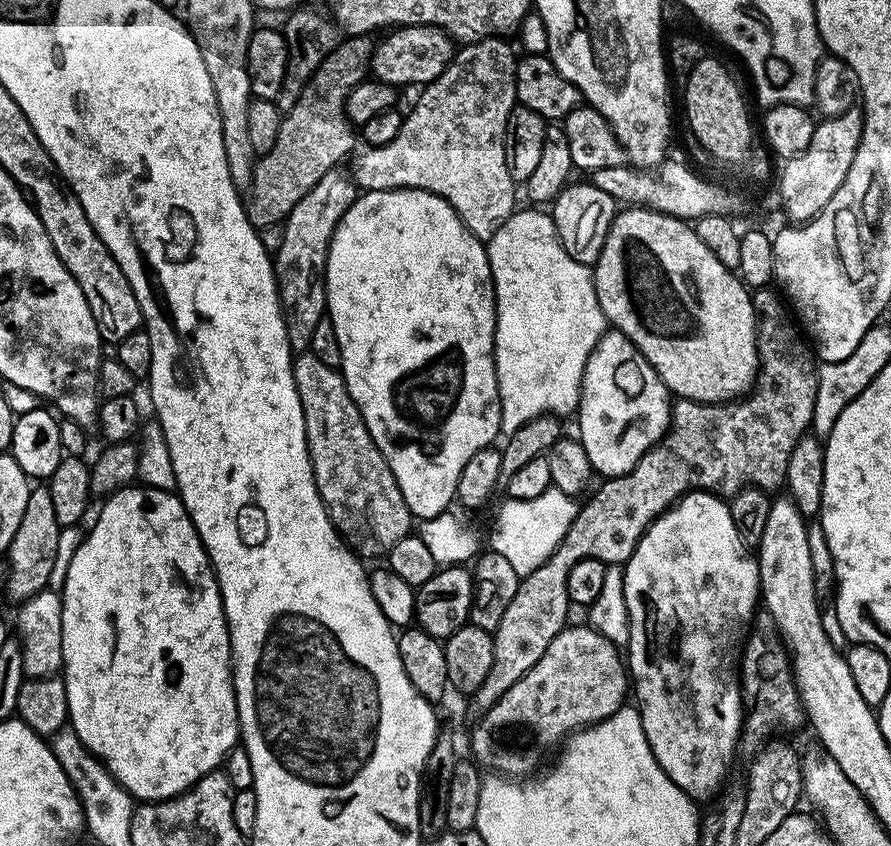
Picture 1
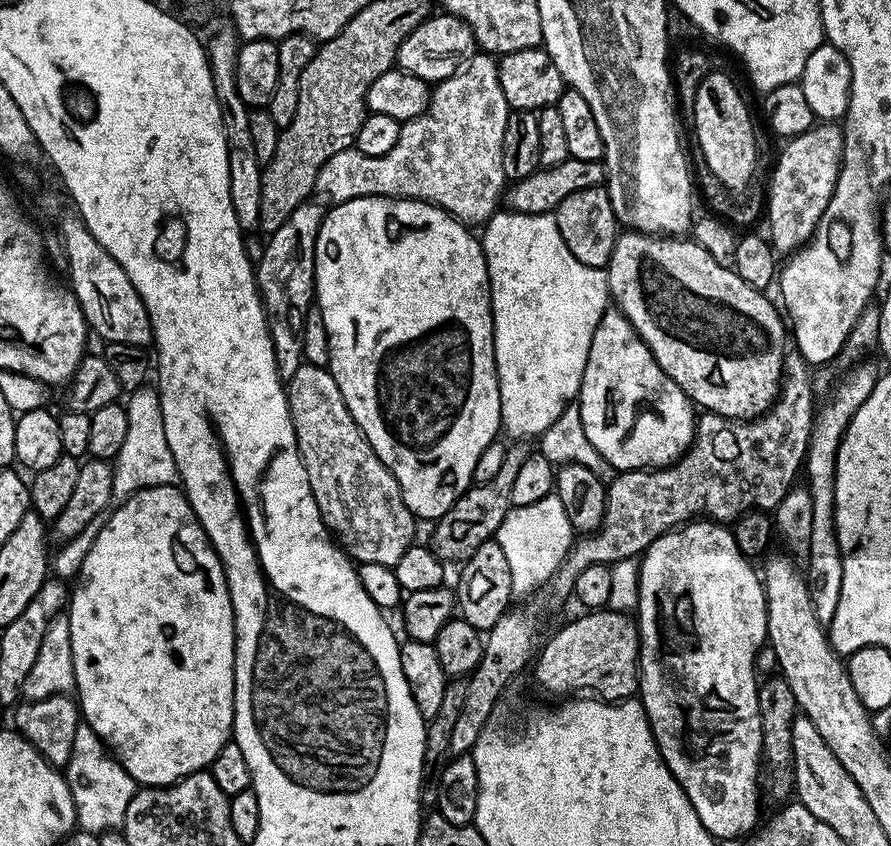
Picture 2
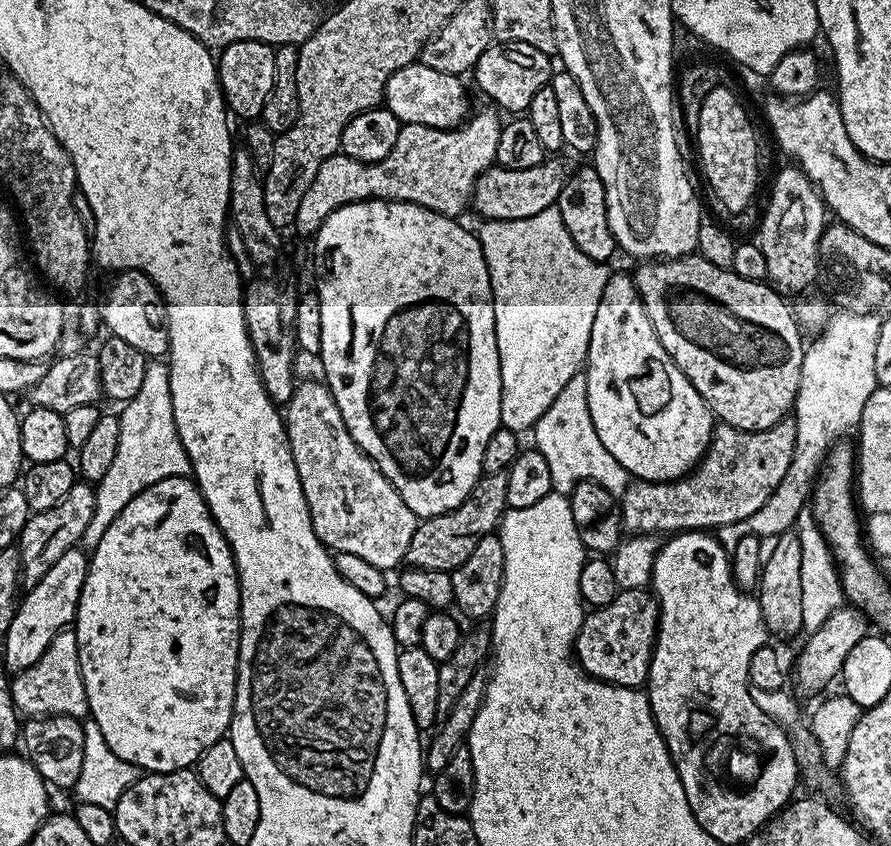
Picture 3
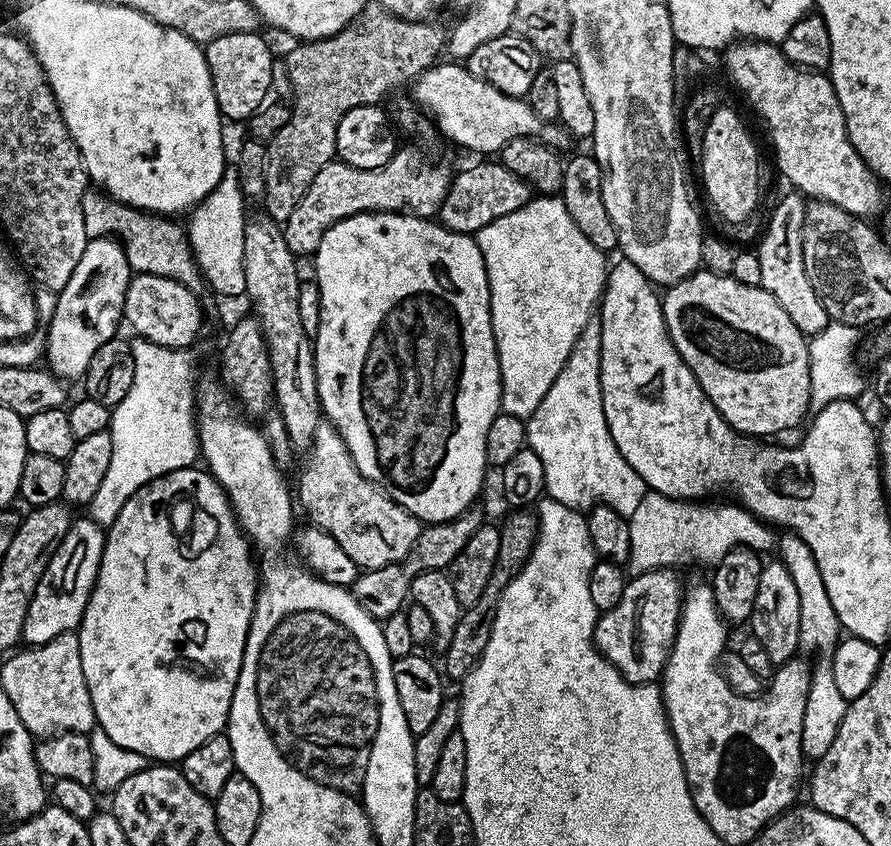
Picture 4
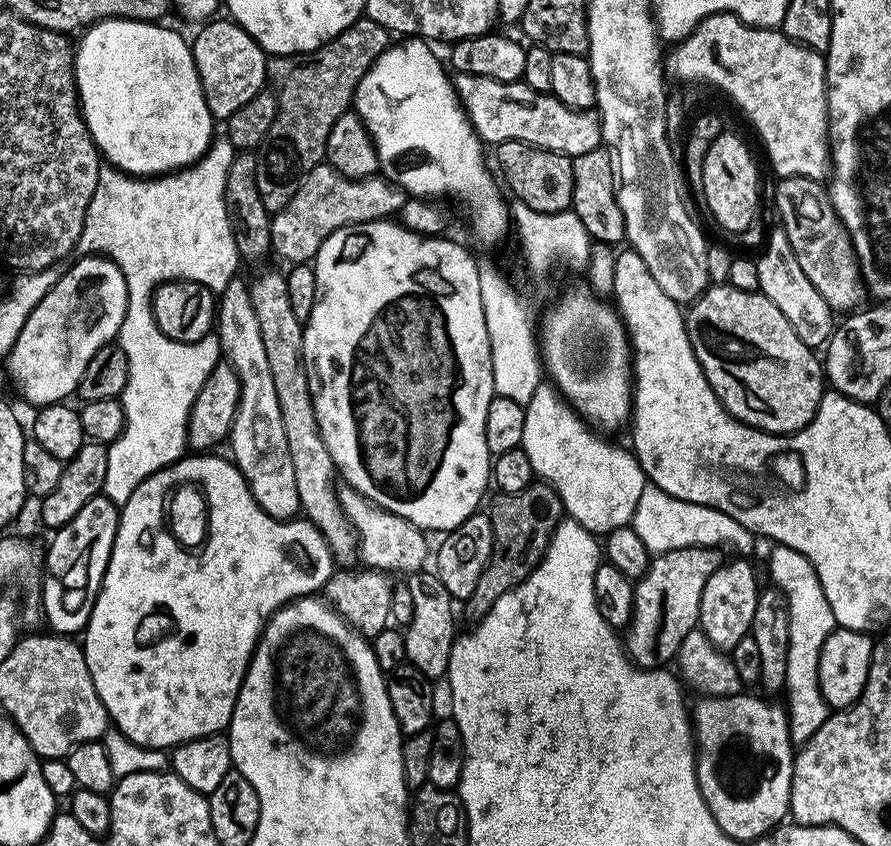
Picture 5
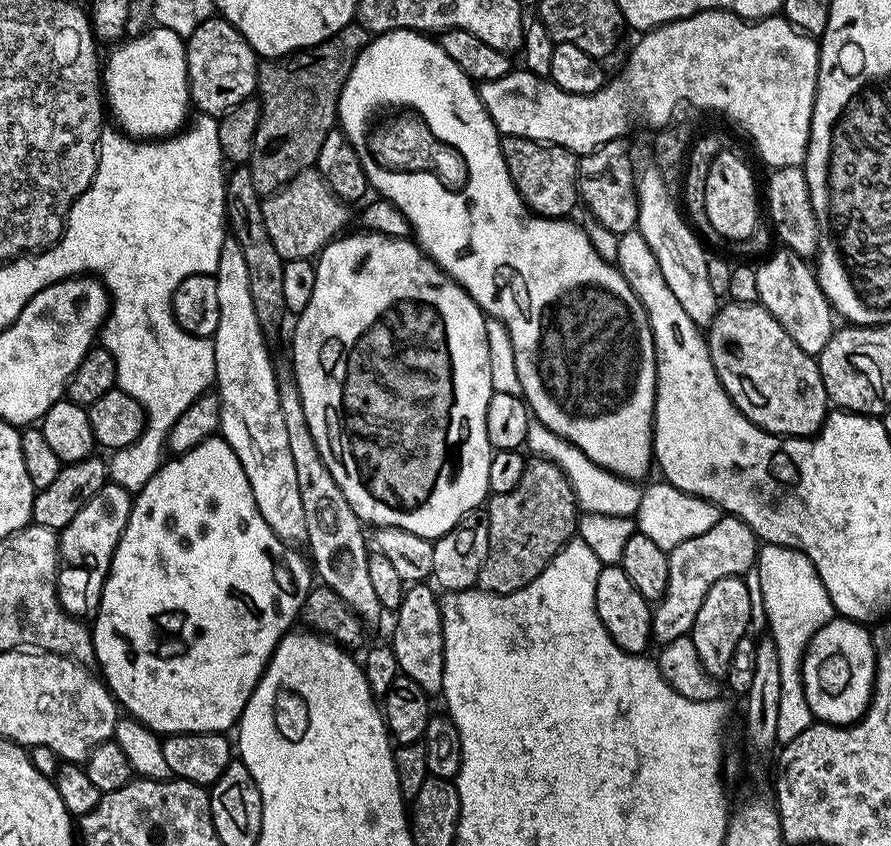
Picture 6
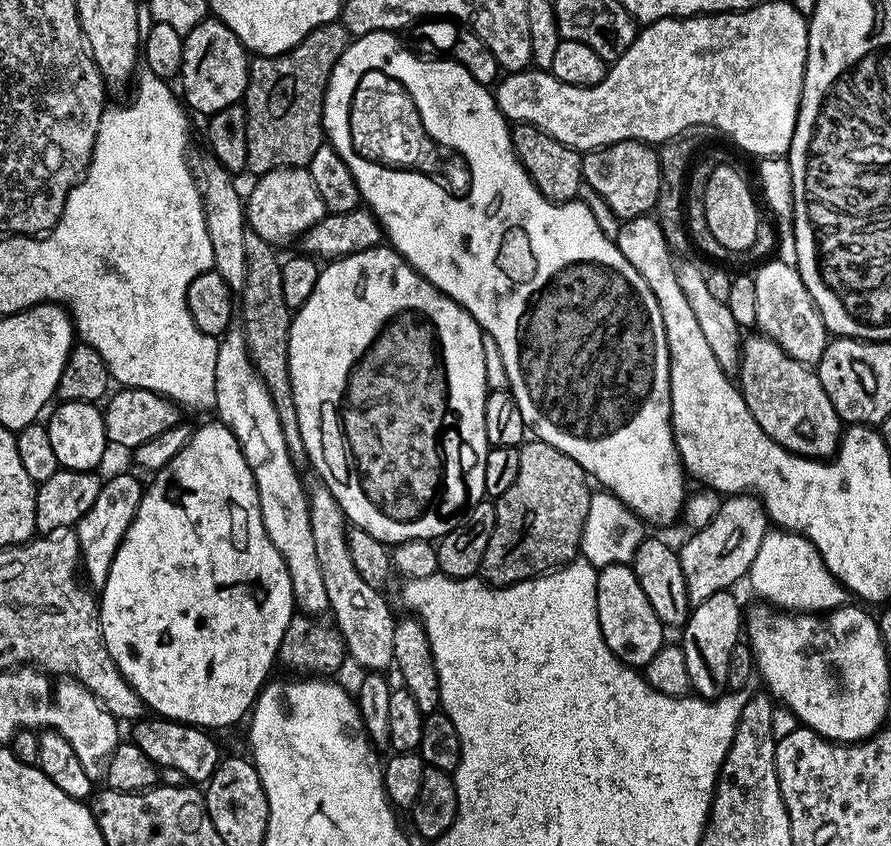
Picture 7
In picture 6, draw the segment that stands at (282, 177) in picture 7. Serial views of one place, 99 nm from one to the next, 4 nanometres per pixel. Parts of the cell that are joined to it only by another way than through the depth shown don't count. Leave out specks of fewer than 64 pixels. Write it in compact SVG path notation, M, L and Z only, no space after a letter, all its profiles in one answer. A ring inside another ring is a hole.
M315 170L299 172L291 182L262 200L262 219L266 221L270 242L274 242L274 250L278 250L285 261L319 257L320 251L345 231L348 212L349 205L332 195L326 182Z

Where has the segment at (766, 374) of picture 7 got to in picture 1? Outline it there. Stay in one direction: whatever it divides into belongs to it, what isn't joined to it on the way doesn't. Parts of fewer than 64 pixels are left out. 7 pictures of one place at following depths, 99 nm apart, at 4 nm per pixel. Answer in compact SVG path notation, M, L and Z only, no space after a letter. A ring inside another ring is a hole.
M628 206L617 211L602 254L598 254L598 262L592 268L592 281L605 321L634 342L673 397L723 404L752 391L760 370L752 295L733 269L722 266L706 250L691 223L655 212L653 208Z

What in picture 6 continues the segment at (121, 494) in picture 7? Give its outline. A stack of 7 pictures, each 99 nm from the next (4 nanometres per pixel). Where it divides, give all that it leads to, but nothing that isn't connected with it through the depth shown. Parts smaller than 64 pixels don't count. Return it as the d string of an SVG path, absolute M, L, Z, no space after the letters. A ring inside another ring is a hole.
M105 482L102 490L74 514L74 522L59 529L60 558L63 567L56 585L56 596L61 606L72 616L88 618L100 606L100 595L104 589L104 579L108 577L108 568L112 564L112 555L120 541L120 535L126 530L126 522L130 518L133 493L122 486Z

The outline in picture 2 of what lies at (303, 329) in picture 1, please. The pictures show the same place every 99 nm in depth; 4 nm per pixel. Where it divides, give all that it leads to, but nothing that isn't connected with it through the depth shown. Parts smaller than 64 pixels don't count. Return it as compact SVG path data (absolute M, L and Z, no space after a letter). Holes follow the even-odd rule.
M312 203L300 204L298 210L294 210L294 214L290 214L290 218L286 218L286 222L282 222L282 226L278 226L278 230L270 233L267 237L268 245L265 246L264 253L261 254L260 260L258 256L254 264L256 284L260 288L260 299L264 301L264 310L268 314L268 329L274 342L280 379L285 382L290 378L294 378L298 366L305 363L300 332L297 325L296 328L292 325L292 304L301 304L301 309L307 310L313 307L316 294L316 243L318 242L318 230L324 221L326 208L323 203L320 203L321 205Z

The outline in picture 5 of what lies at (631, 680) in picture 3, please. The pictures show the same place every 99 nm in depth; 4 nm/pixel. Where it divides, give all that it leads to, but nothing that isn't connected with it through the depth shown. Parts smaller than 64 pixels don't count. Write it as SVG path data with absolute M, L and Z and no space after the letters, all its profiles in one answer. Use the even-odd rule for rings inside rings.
M679 548L655 553L649 559L644 575L635 581L632 620L626 629L626 651L635 667L645 670L663 668L675 661L682 638L699 625L702 589L716 569L715 563L704 564L704 555L703 548Z

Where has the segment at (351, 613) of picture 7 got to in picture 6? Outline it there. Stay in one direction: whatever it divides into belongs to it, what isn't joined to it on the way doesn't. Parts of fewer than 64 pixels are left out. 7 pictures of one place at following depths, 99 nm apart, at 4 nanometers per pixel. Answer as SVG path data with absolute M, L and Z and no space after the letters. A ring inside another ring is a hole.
M291 367L276 368L278 406L282 406L282 422L290 438L290 455L294 457L294 471L298 474L298 495L302 497L302 510L306 513L307 555L314 565L315 575L323 587L334 590L350 606L350 610L361 621L376 620L382 615L374 585L370 582L368 554L370 544L364 541L365 525L354 514L346 494L338 490L334 474L326 470L326 462L318 454L314 434L310 434L310 422L306 422L306 410L302 406L302 394Z

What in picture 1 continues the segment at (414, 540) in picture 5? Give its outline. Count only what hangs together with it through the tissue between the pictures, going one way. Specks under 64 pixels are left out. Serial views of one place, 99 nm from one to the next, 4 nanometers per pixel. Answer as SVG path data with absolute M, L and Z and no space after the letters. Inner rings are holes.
M312 351L295 357L292 365L294 382L298 390L298 398L302 402L302 414L306 422L306 438L308 453L312 459L314 482L318 486L318 494L328 511L336 531L340 533L345 544L361 558L367 556L387 557L389 550L402 537L409 535L414 528L412 511L406 506L406 498L402 498L402 490L398 490L398 482L374 438L370 438L370 430L354 402L350 398L343 375L337 369L326 366Z

